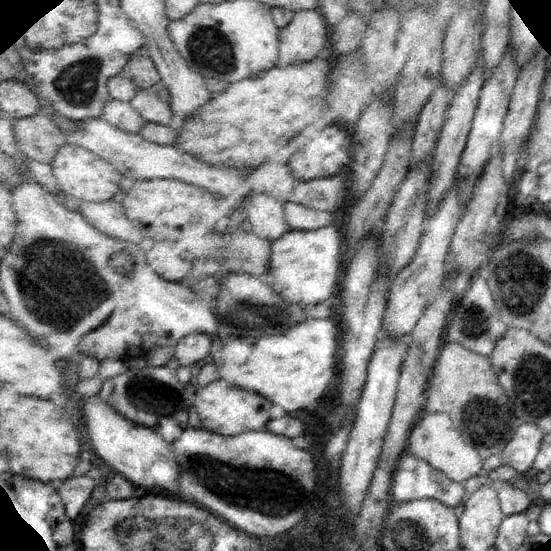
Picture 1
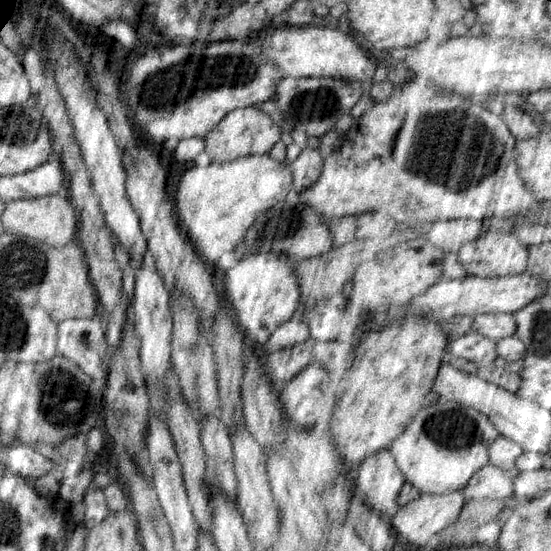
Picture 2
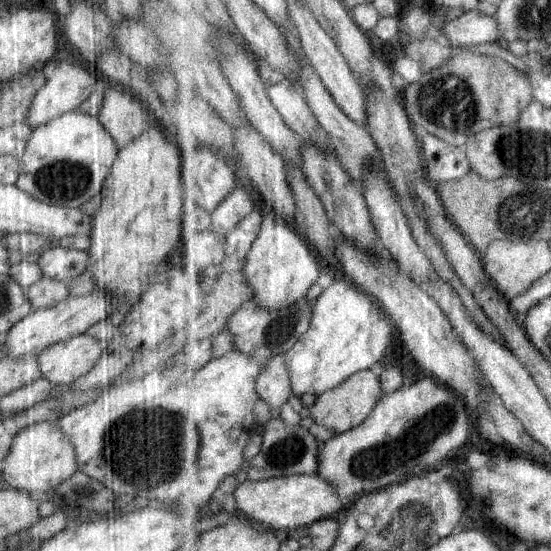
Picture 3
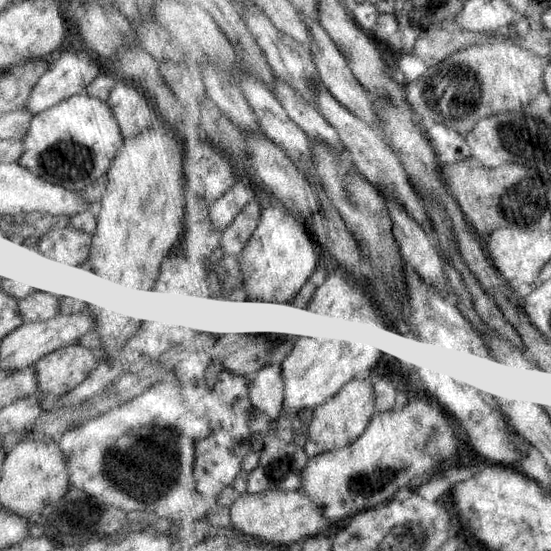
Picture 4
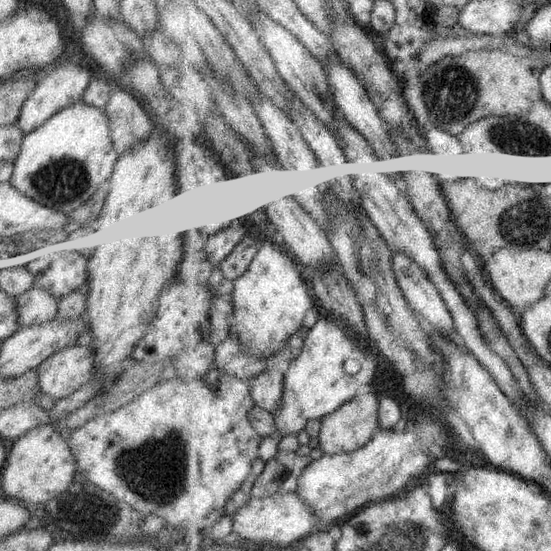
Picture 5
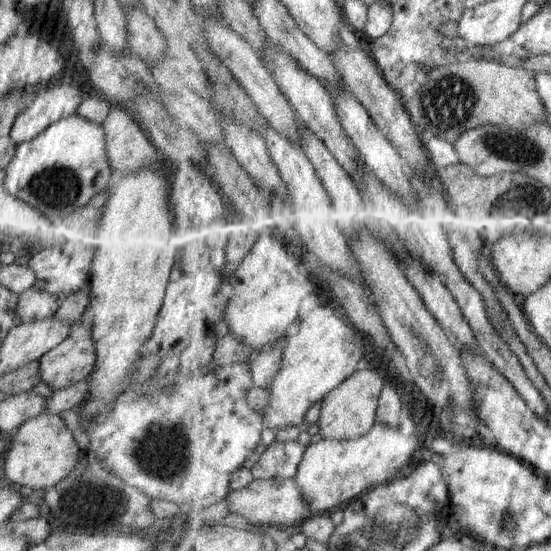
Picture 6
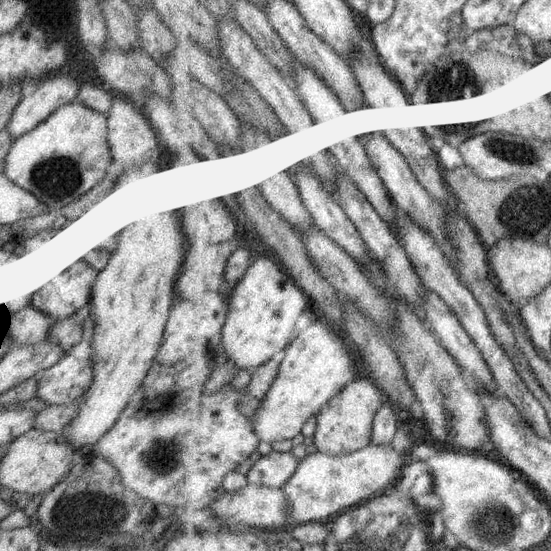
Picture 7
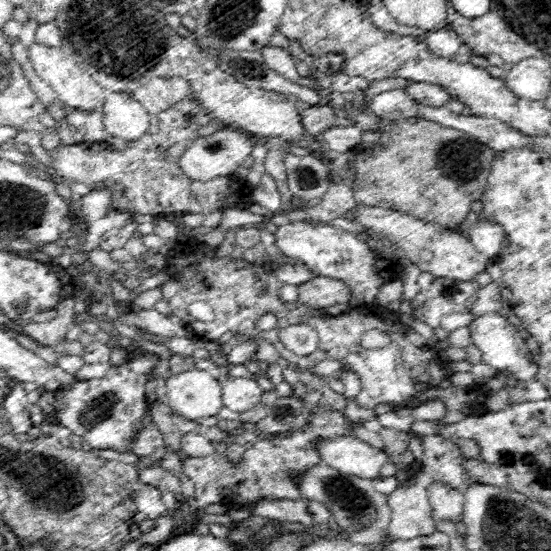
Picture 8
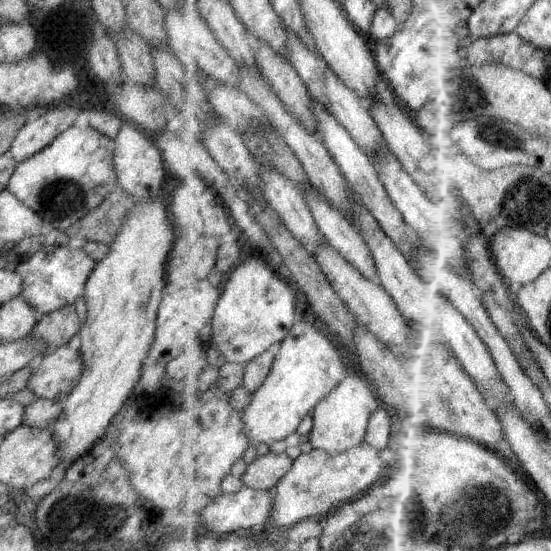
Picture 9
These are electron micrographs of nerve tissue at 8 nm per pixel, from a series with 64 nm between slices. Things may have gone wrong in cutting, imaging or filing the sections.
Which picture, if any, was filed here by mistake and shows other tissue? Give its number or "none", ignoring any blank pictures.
8

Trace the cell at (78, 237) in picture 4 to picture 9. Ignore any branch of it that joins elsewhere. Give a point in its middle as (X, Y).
(55, 278)

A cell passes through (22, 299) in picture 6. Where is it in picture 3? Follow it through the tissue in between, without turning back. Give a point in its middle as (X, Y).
(44, 294)

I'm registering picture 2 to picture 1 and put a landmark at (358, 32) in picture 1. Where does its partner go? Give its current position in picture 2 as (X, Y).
(339, 524)

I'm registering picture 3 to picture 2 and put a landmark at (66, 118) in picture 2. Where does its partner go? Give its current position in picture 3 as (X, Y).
(521, 367)

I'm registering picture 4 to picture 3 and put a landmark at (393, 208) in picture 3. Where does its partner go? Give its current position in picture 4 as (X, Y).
(398, 188)

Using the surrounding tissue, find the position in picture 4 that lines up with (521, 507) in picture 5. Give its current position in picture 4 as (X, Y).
(514, 500)

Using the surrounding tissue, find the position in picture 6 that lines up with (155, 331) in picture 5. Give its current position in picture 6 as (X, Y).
(160, 322)

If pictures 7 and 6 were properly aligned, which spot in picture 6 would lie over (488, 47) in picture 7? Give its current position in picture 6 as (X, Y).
(487, 61)

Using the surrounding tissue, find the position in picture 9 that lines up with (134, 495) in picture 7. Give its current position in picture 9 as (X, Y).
(133, 498)

